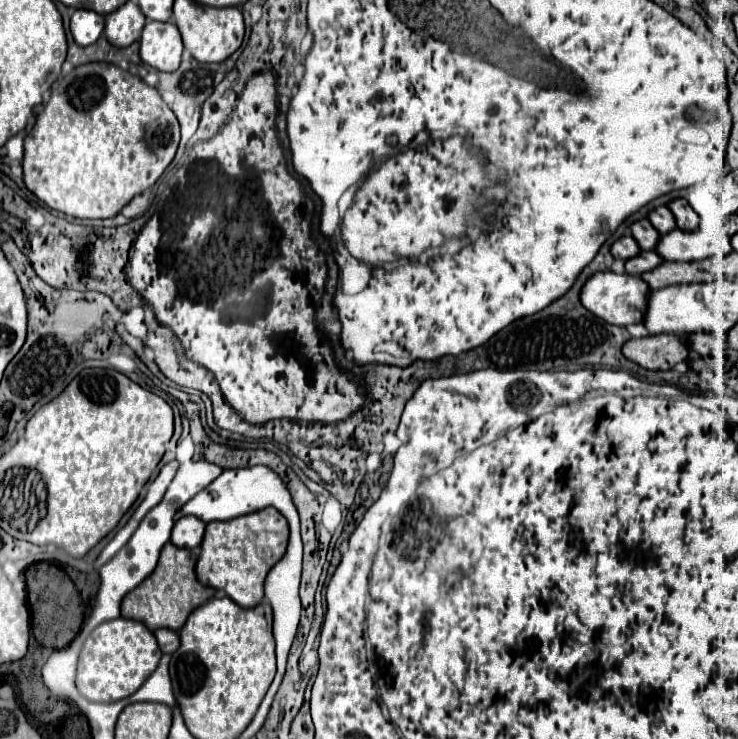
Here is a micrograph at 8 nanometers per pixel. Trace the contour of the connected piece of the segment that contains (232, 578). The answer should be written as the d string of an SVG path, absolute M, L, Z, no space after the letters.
M271 507L229 521L211 521L205 527L201 553L195 567L197 579L207 587L225 591L241 607L255 607L263 599L265 575L287 549L287 537L287 519Z

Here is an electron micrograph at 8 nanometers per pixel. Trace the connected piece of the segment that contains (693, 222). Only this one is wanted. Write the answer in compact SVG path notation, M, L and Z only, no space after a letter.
M673 199L669 205L671 213L675 215L675 221L677 221L677 227L679 229L685 229L685 231L693 231L699 223L699 217L697 213L691 209L691 205L687 203L687 199Z

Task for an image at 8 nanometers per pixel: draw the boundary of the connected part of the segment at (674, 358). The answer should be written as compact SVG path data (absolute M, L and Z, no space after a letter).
M661 333L641 339L629 339L623 345L623 355L645 369L665 371L671 369L675 363L685 361L689 349L683 337Z

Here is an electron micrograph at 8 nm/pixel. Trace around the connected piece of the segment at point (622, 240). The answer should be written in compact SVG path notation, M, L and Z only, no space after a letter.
M623 235L623 237L619 237L619 239L611 245L611 255L613 255L615 259L623 259L623 261L635 257L639 251L641 251L641 249L639 249L639 245L635 243L635 239L633 239L631 235Z

